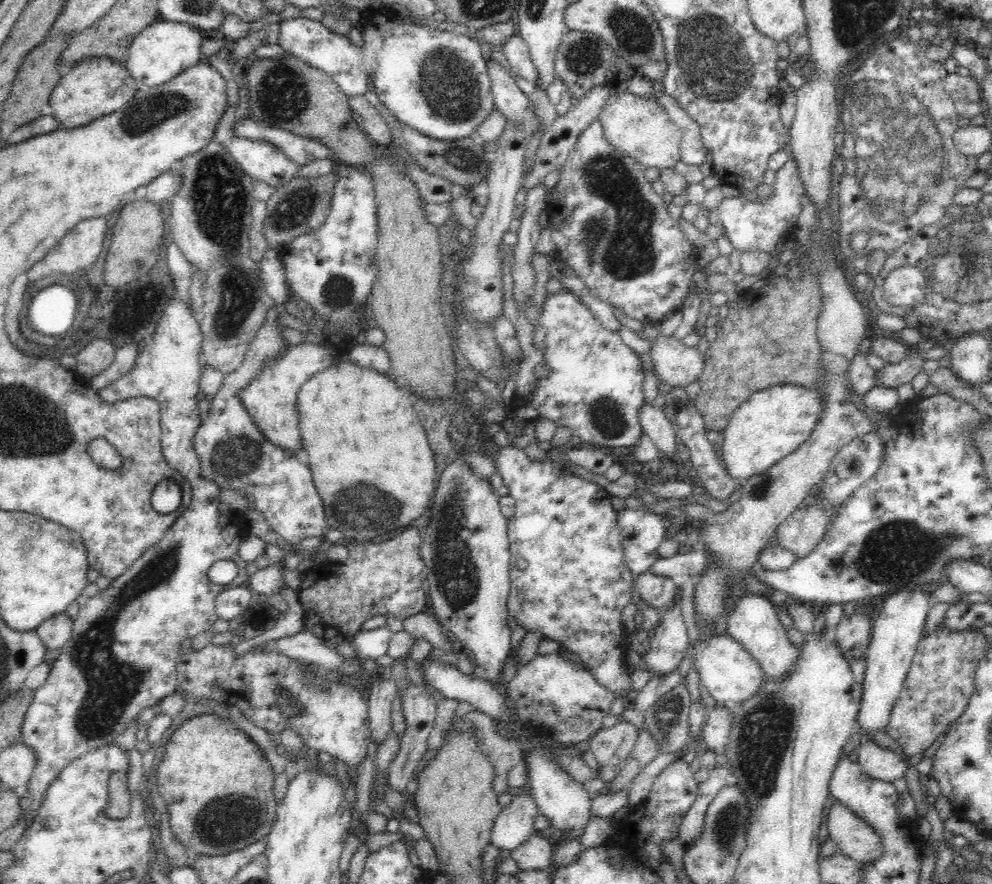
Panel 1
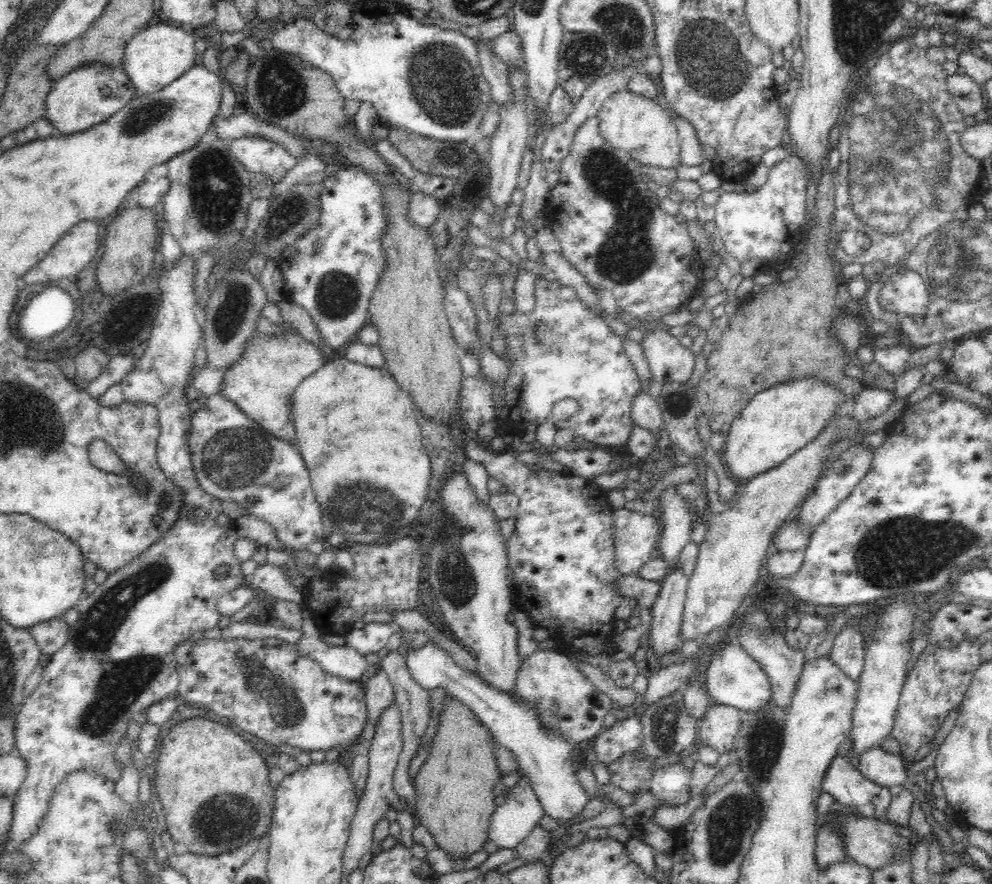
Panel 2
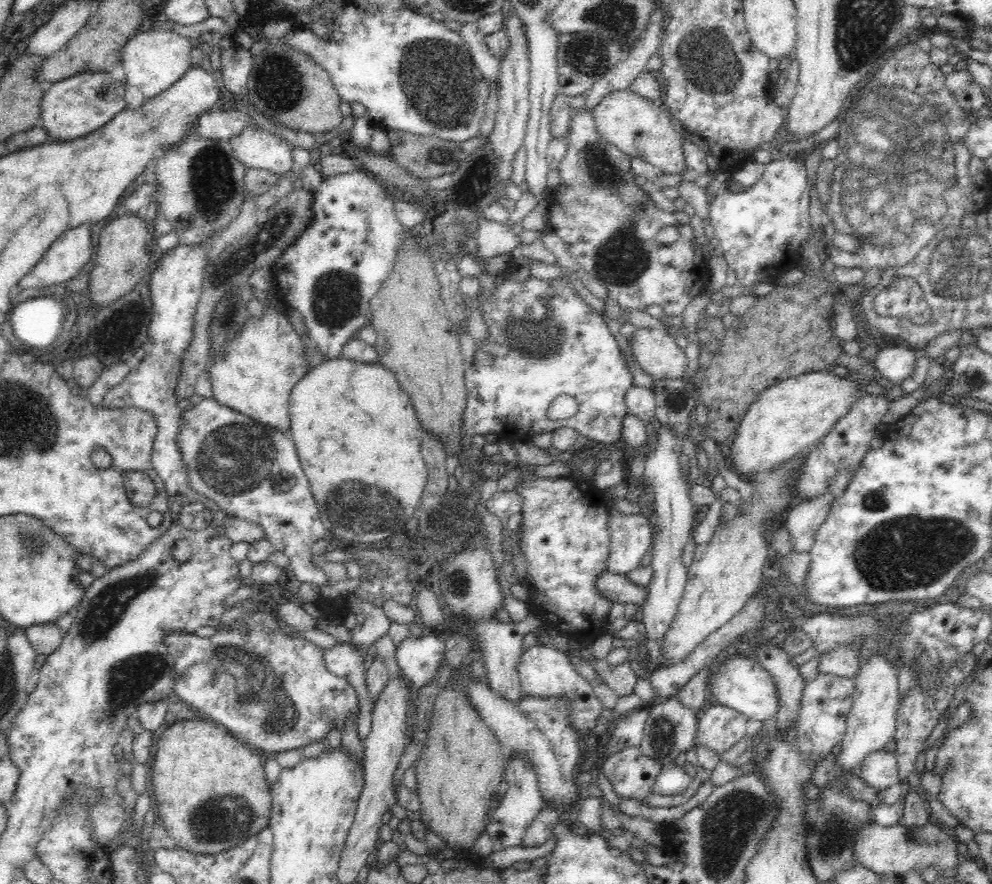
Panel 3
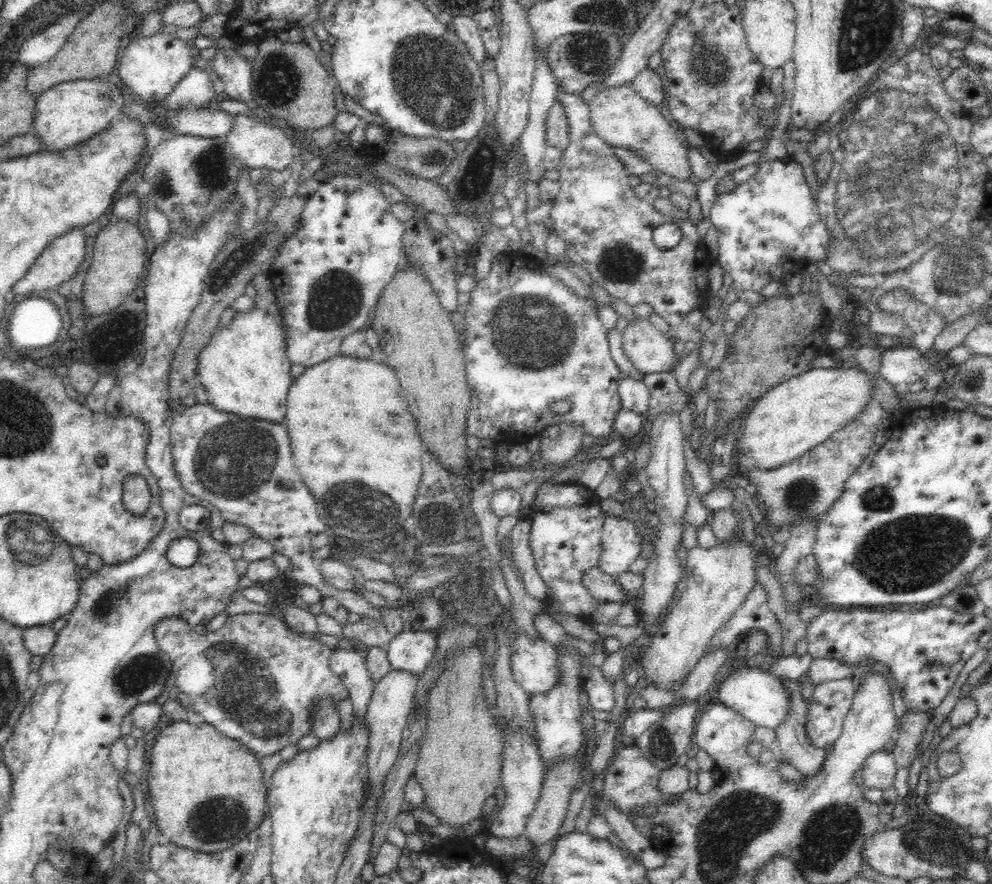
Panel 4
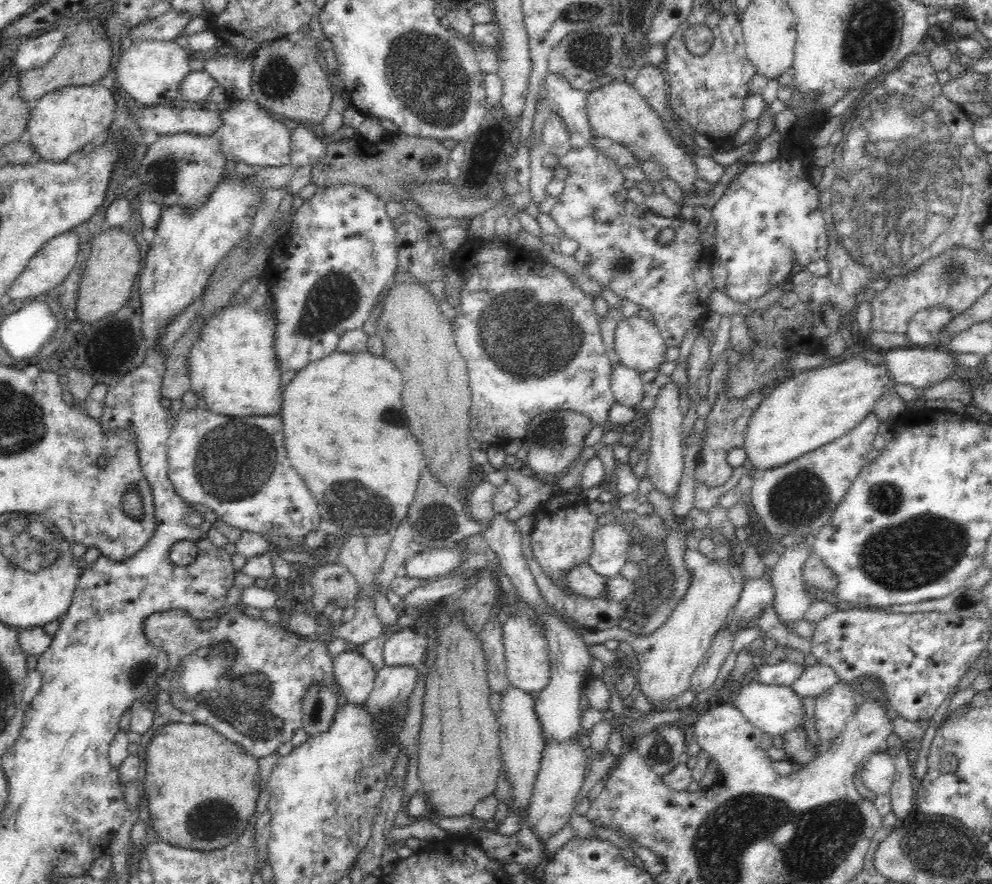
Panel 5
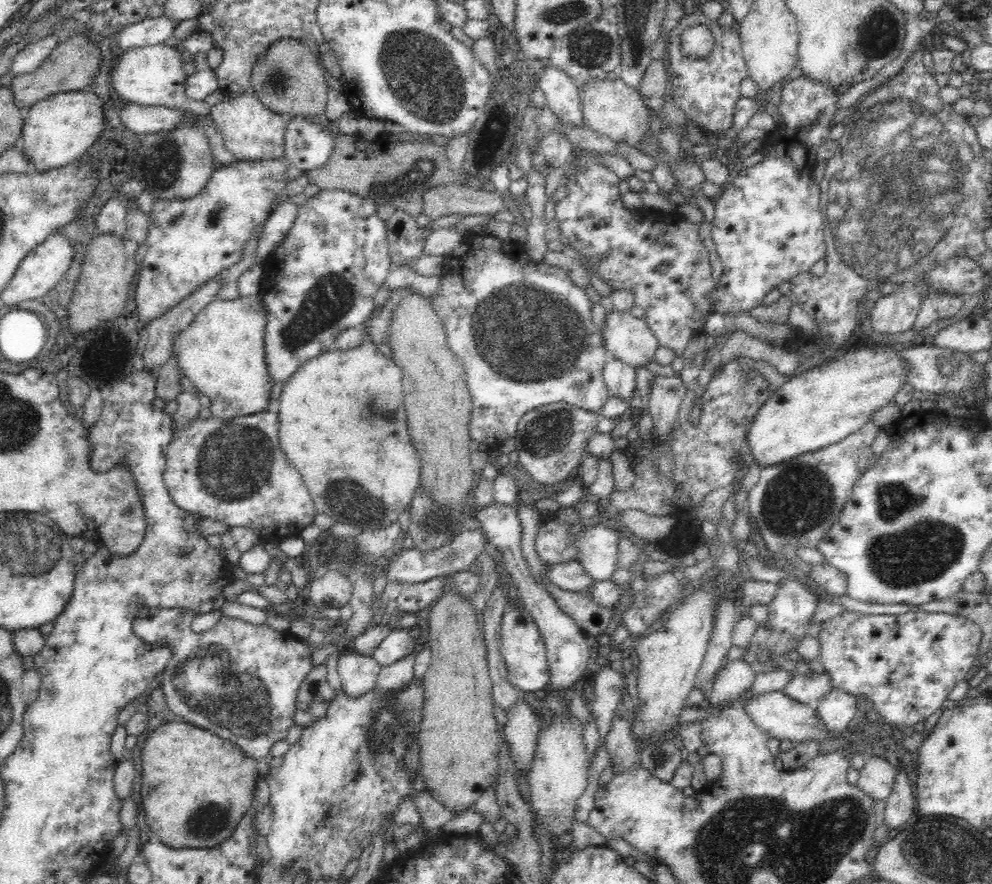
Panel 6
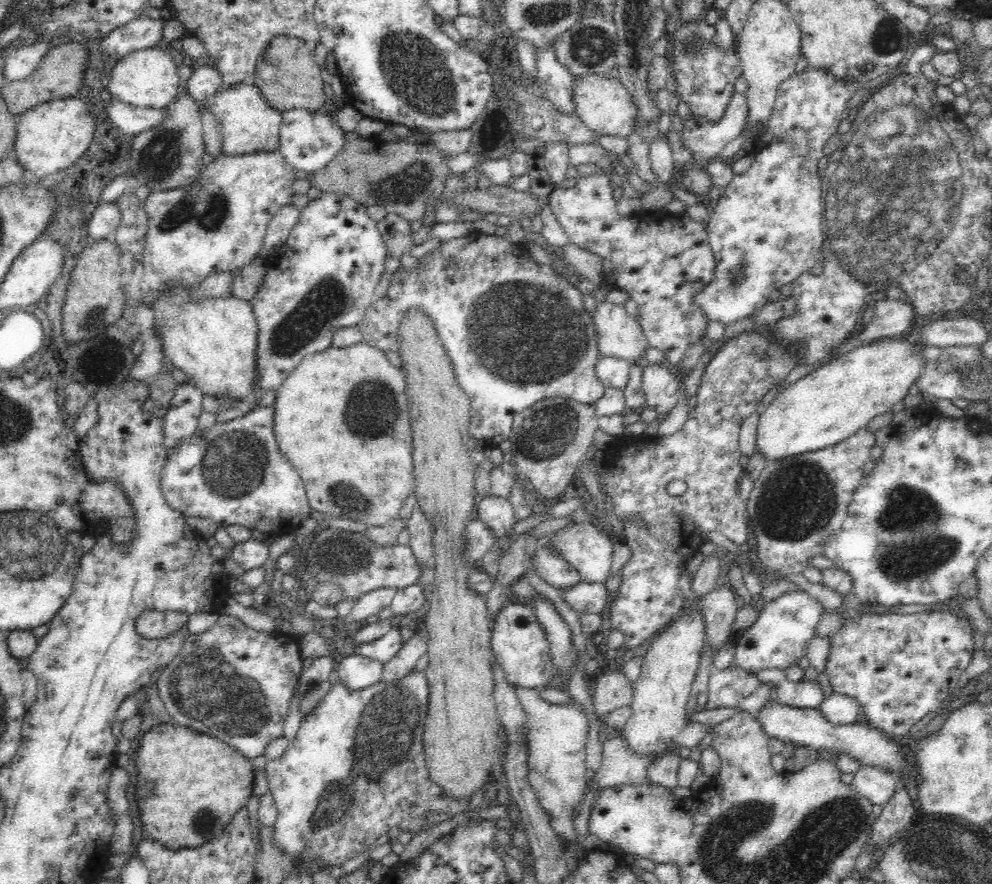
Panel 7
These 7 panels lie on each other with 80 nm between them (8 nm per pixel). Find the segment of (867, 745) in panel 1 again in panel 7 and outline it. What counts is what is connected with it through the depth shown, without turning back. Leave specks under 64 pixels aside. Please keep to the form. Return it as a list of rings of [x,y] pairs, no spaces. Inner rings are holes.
[[[860,767],[854,773],[850,786],[873,805],[884,806],[901,785],[899,775],[882,771],[876,767]]]

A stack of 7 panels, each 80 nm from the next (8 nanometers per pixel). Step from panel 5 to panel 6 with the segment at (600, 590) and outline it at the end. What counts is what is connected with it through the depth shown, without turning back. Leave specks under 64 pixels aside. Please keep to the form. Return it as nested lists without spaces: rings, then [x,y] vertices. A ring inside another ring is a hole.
[[[576,561],[560,563],[554,566],[544,566],[543,575],[548,577],[548,581],[561,589],[572,592],[586,592],[592,588],[595,580],[588,577],[586,571],[582,570],[581,564]]]

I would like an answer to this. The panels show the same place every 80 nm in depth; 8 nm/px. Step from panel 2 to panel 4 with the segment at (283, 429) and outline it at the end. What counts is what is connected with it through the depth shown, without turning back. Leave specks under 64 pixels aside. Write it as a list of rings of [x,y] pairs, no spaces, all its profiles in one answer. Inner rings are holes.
[[[268,273],[257,274],[253,283],[256,294],[252,308],[242,312],[234,310],[234,316],[226,326],[214,328],[210,342],[198,350],[195,378],[197,385],[204,387],[207,402],[216,410],[284,422],[286,394],[292,378],[291,364],[284,349],[286,335],[282,334],[282,315]]]

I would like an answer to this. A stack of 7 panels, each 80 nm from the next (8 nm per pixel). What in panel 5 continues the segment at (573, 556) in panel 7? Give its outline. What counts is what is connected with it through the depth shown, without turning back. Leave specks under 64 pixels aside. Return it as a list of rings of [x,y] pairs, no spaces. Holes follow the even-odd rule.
[[[620,521],[600,525],[592,534],[592,551],[588,558],[588,567],[600,577],[615,577],[626,564],[629,535]]]

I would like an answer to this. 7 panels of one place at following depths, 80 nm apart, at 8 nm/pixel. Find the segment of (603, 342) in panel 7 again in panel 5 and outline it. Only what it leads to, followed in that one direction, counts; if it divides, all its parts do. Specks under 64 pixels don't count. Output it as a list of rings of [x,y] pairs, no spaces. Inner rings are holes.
[[[622,315],[616,322],[613,349],[618,362],[637,371],[656,369],[664,362],[667,346],[650,320]]]

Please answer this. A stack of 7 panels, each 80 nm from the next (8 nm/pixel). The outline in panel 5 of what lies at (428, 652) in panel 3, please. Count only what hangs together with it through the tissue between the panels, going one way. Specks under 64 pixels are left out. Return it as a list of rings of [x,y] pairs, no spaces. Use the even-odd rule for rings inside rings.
[[[396,628],[390,631],[382,648],[386,666],[409,664],[414,666],[426,651],[428,637],[415,633],[414,628]]]

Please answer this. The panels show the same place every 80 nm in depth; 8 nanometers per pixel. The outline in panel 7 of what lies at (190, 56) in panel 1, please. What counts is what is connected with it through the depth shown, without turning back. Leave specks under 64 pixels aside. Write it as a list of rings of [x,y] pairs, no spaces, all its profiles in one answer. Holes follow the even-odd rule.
[[[163,49],[135,50],[114,66],[107,88],[116,99],[143,109],[166,108],[185,86],[180,82],[176,64]]]

